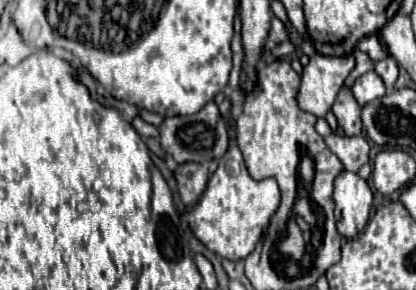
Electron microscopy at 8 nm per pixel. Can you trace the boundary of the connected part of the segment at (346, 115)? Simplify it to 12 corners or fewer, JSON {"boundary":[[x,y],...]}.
{"boundary":[[342,87],[332,107],[346,135],[360,135],[360,105]]}

